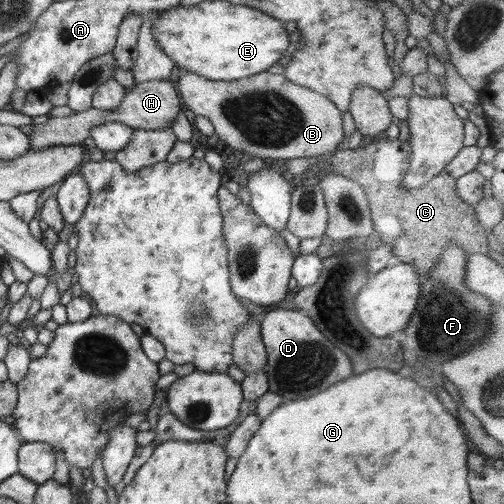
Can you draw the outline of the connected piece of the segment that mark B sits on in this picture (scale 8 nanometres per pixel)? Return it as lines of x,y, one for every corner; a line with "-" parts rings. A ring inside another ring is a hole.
264,71
238,80
215,81
190,72
179,78
176,88
194,114
210,120
221,141
247,156
280,162
288,158
322,156
336,151
345,140
342,114
336,105
323,94
290,82
283,74

